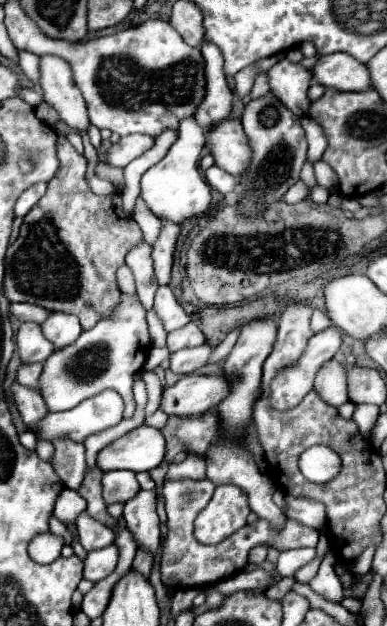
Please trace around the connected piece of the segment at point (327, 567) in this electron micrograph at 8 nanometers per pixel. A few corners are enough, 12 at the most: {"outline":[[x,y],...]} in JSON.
{"outline":[[336,555],[324,557],[310,581],[316,593],[342,601],[342,583],[334,573]]}

